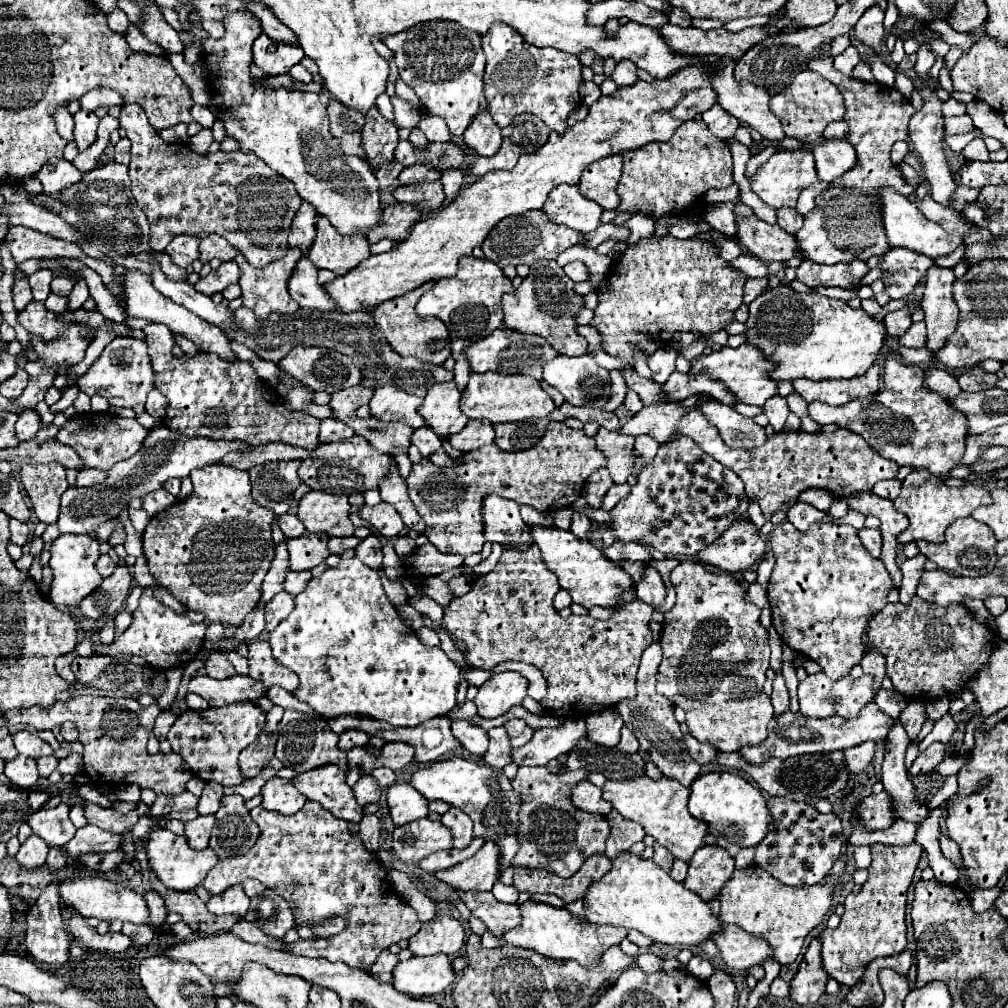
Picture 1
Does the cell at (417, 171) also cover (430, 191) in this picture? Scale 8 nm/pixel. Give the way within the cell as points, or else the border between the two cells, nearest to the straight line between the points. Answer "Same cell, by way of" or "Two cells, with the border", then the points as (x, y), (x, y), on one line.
Two cells, with the border (399, 186), (404, 186), (408, 183), (440, 180)

